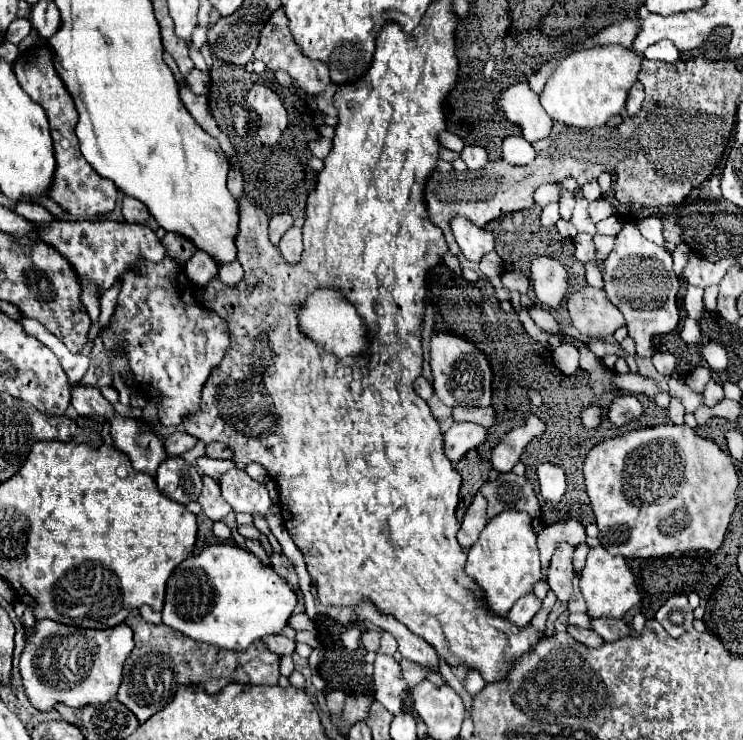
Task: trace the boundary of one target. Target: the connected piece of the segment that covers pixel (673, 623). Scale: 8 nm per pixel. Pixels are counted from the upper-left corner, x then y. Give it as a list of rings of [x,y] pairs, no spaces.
[[[673,595],[657,611],[655,619],[667,629],[671,637],[681,637],[685,631],[693,629],[693,609],[689,607],[687,595]]]

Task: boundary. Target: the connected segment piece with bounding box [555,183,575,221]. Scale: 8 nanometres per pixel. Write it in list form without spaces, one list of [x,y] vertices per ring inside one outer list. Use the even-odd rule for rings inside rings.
[[[555,183],[557,185],[557,189],[561,189],[561,203],[559,203],[559,207],[561,207],[561,217],[563,219],[571,219],[571,211],[573,211],[573,207],[575,207],[575,197],[573,197],[573,191],[567,191],[561,183]]]

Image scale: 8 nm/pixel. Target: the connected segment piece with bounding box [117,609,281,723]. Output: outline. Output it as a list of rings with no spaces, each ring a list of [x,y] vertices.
[[[131,611],[125,623],[135,633],[135,649],[125,661],[123,683],[117,699],[135,713],[139,723],[161,711],[177,693],[179,685],[199,685],[209,695],[219,693],[229,683],[255,683],[255,685],[277,685],[281,673],[281,657],[275,655],[265,641],[255,641],[243,653],[229,653],[213,645],[191,641],[189,637],[169,629],[167,625],[147,623],[139,611]]]

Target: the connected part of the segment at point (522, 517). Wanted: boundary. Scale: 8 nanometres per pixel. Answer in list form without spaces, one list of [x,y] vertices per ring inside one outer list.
[[[517,511],[493,517],[481,531],[477,543],[469,549],[465,573],[483,589],[487,609],[499,617],[505,617],[511,611],[513,603],[531,593],[533,585],[543,579],[531,517]]]

